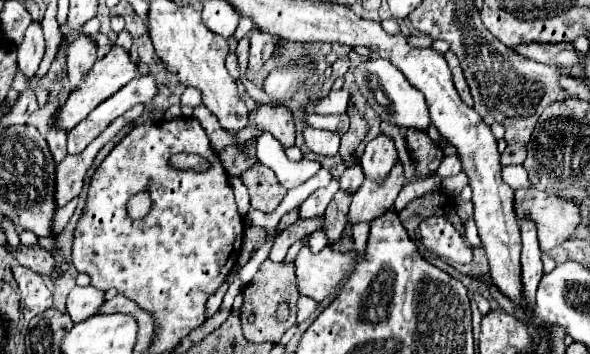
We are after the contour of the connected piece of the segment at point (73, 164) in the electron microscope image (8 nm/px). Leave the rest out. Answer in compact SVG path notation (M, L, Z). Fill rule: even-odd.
M141 104L135 105L131 110L128 110L124 116L112 120L112 124L92 142L88 144L88 148L80 154L74 156L66 156L58 166L56 166L56 208L66 206L72 198L76 198L82 190L84 184L84 172L90 168L94 156L98 154L98 150L110 140L114 138L114 134L122 128L122 126L134 126L138 116L144 112L144 106Z

